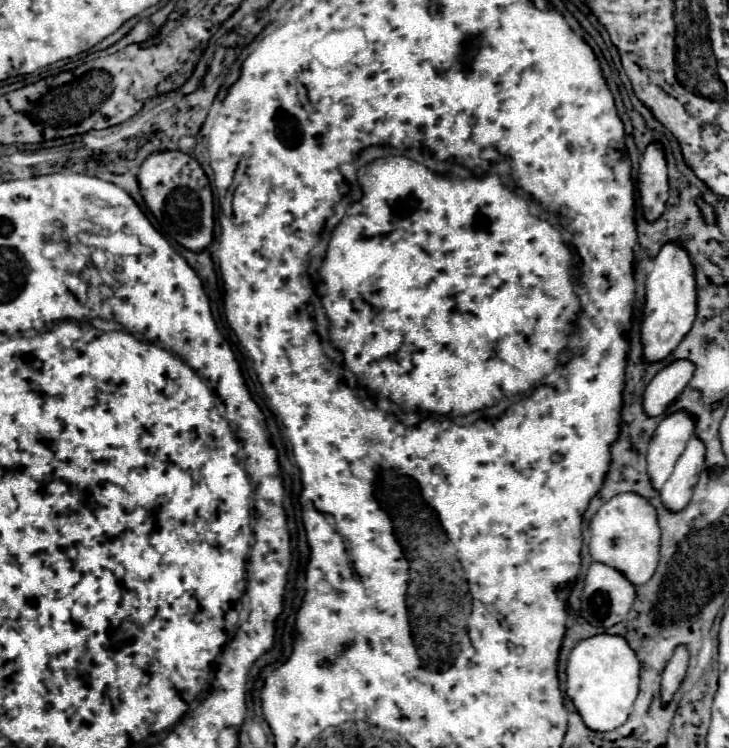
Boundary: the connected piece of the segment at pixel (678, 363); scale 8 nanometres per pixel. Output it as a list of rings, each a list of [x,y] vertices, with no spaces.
[[[675,360],[663,370],[655,374],[655,378],[649,382],[645,396],[643,396],[643,408],[649,416],[663,414],[683,392],[683,388],[693,378],[695,366],[691,360]]]

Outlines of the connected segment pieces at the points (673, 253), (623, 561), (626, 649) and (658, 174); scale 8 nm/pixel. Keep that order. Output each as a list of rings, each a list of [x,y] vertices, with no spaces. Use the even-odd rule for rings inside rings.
[[[667,242],[659,254],[653,258],[651,272],[647,274],[645,284],[645,310],[643,310],[643,356],[649,362],[663,360],[669,356],[677,344],[691,330],[697,316],[697,282],[695,282],[695,266],[677,242]]]
[[[633,492],[613,496],[593,516],[589,530],[589,552],[595,562],[603,562],[611,568],[617,568],[635,586],[641,586],[651,580],[661,558],[661,528],[657,522],[657,512],[653,506],[649,506],[647,498],[641,498]]]
[[[603,633],[581,640],[567,660],[567,693],[563,693],[567,708],[567,730],[573,716],[583,718],[581,722],[595,732],[619,728],[629,718],[633,702],[639,694],[639,676],[641,662],[623,636]],[[577,710],[579,713],[573,712]]]
[[[651,142],[643,154],[643,162],[639,166],[639,198],[649,222],[657,220],[669,198],[669,184],[667,184],[667,160],[663,144]]]

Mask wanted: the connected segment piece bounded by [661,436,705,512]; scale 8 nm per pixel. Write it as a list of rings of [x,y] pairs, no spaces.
[[[691,436],[685,452],[675,464],[671,478],[661,488],[661,500],[669,510],[677,512],[689,504],[703,464],[705,464],[705,444],[697,436]]]

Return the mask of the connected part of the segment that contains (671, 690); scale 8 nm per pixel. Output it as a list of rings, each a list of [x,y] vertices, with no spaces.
[[[677,646],[673,658],[669,660],[669,664],[663,670],[663,680],[661,680],[661,696],[663,696],[663,704],[667,704],[671,700],[671,696],[677,692],[677,688],[681,686],[685,672],[687,672],[687,664],[689,664],[689,650],[687,646]]]

